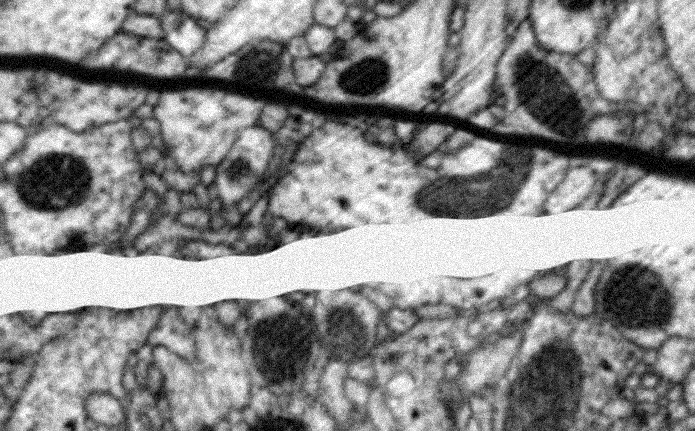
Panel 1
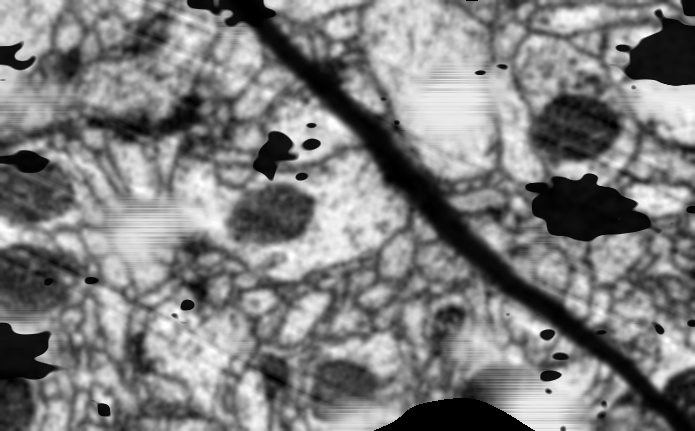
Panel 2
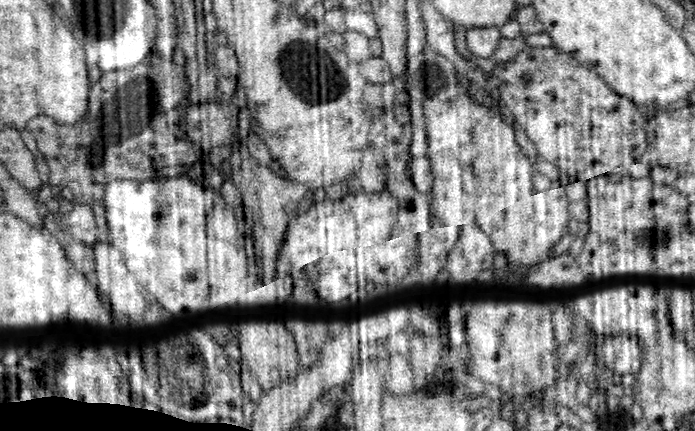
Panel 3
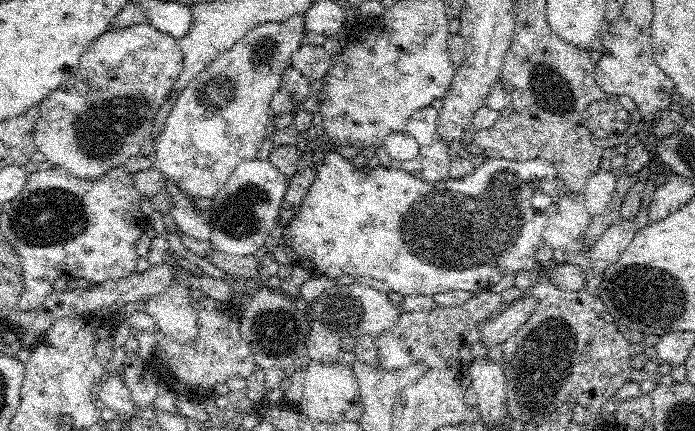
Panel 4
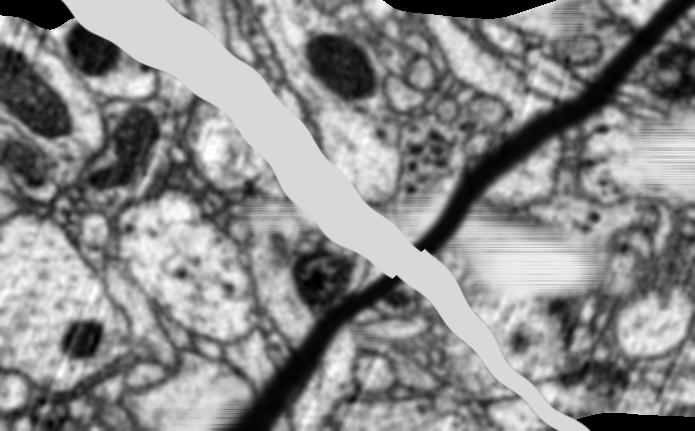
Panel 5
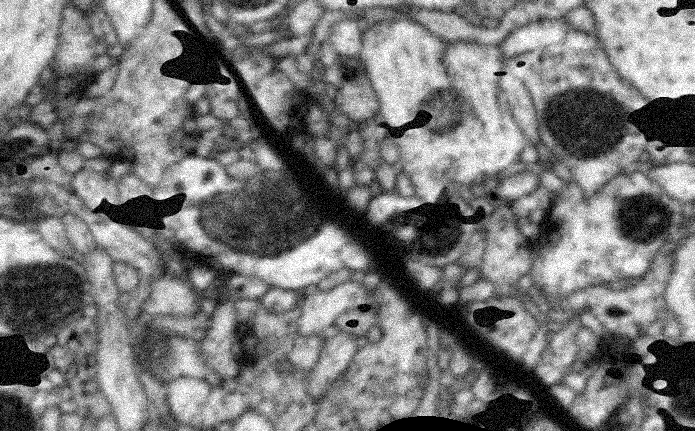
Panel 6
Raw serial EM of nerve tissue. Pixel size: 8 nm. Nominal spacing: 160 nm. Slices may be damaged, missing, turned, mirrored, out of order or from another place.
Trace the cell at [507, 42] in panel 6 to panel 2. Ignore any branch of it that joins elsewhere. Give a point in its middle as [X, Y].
[564, 20]

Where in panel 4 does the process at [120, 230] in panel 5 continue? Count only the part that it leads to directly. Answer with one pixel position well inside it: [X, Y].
[422, 239]

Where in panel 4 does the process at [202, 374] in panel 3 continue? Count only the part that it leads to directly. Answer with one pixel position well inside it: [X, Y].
[569, 351]

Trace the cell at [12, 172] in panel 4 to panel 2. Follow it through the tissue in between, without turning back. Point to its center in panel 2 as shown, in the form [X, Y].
[661, 201]

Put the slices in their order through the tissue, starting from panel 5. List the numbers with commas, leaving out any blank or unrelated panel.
5, 3, 1, 4, 6, 2

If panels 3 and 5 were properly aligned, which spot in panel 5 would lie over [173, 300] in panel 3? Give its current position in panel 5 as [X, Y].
[176, 310]

